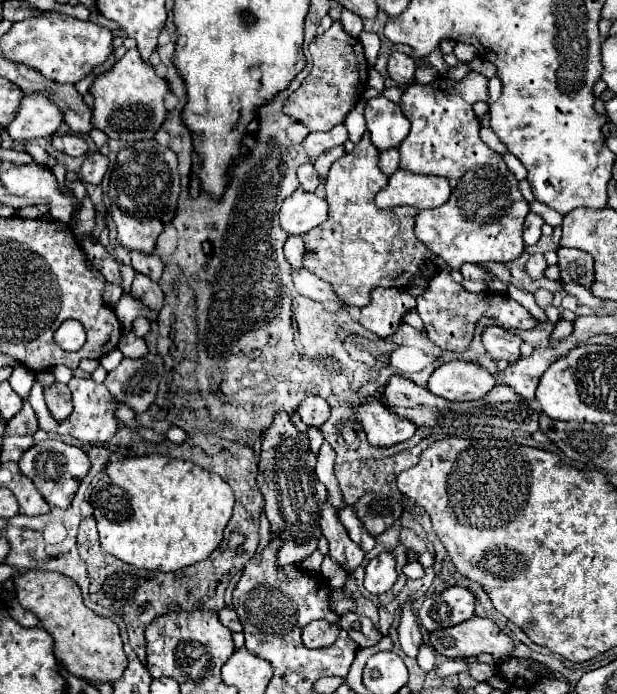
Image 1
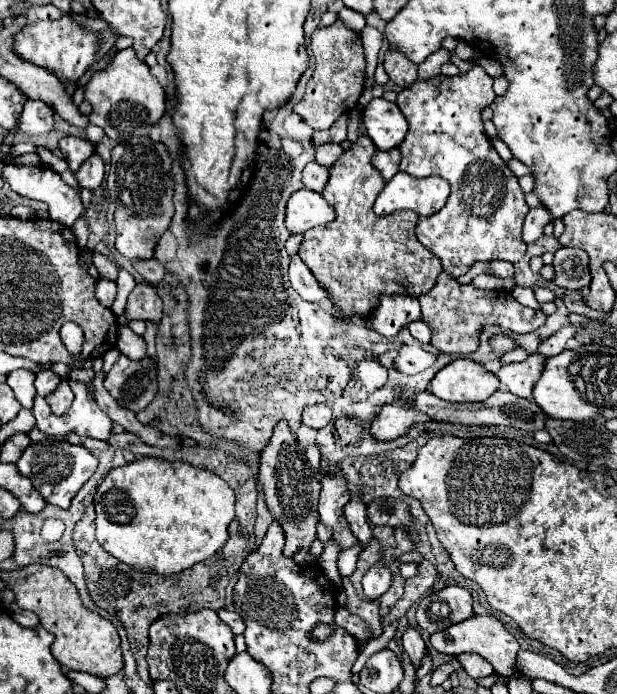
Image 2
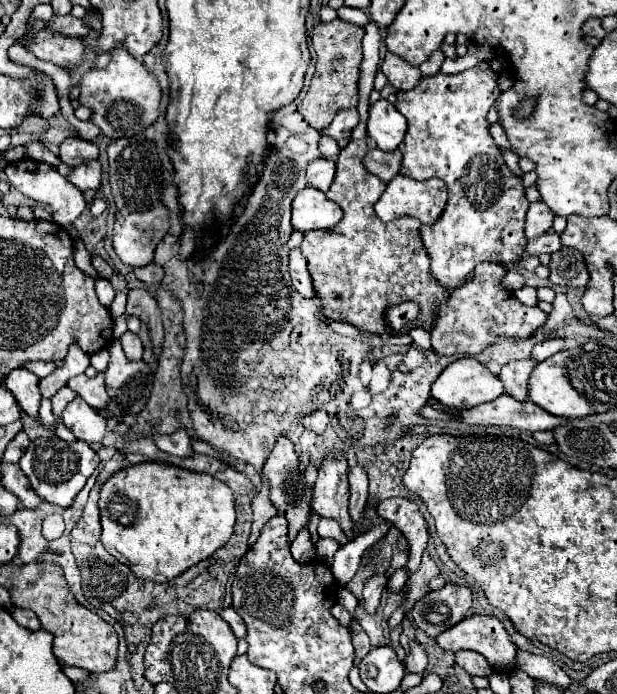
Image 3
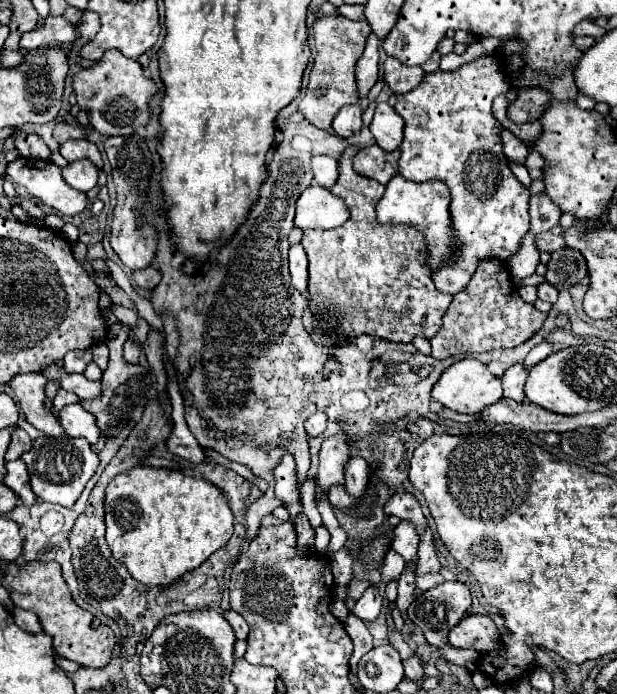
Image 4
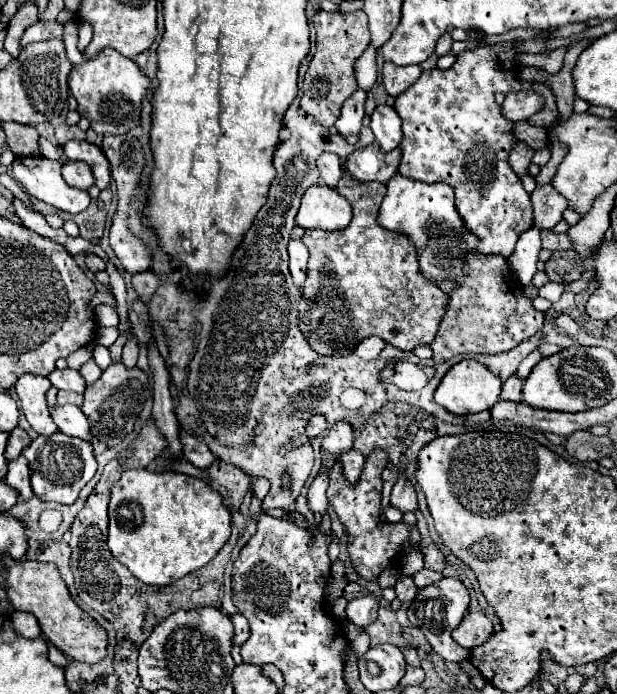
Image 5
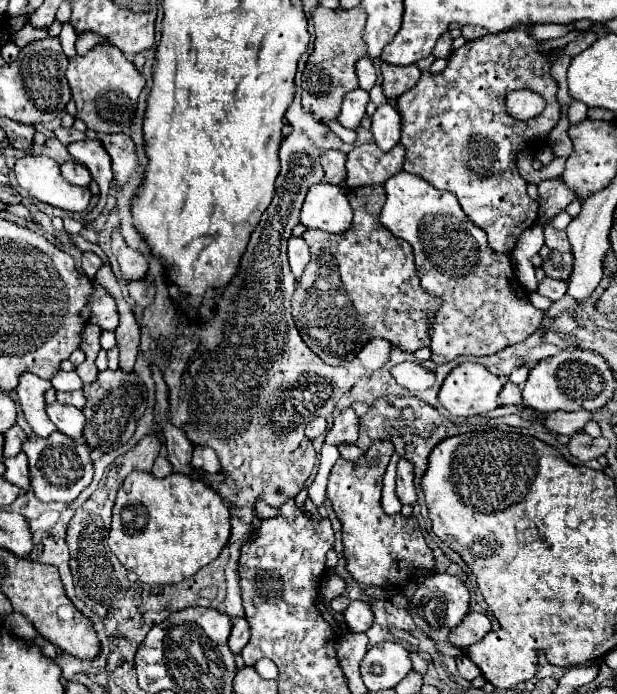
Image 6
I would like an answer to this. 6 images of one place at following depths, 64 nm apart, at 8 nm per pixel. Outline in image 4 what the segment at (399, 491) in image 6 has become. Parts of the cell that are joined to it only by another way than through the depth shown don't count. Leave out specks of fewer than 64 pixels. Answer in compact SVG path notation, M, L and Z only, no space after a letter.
M398 492L398 494L390 496L388 502L384 504L384 512L388 516L398 516L400 520L414 522L418 536L428 528L426 516L422 514L422 508L420 508L418 500L412 494L408 494L408 492Z

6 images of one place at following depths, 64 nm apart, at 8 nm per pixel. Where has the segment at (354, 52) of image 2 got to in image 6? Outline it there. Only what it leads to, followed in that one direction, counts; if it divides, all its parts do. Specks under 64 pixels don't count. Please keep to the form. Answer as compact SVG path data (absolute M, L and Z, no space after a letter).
M316 6L312 10L312 20L316 28L316 42L302 74L302 108L328 124L330 120L340 116L344 96L358 86L354 64L366 54L366 42L362 36L366 12L362 6L356 6L352 10L326 10L322 6Z

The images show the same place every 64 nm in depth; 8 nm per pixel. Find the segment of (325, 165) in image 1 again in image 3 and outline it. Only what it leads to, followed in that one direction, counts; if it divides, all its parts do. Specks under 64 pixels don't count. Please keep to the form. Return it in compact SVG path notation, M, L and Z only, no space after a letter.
M322 136L320 138L318 148L320 148L320 156L326 158L326 160L336 160L338 154L340 154L340 146L336 144L336 140L332 140L328 136Z

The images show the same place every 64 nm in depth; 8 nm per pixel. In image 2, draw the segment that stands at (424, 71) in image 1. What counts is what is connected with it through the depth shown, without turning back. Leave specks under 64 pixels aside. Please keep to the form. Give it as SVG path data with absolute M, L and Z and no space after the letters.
M440 48L436 50L434 54L430 54L418 68L418 80L428 80L428 78L434 78L435 76L440 75L440 66L446 64L450 60L450 54Z

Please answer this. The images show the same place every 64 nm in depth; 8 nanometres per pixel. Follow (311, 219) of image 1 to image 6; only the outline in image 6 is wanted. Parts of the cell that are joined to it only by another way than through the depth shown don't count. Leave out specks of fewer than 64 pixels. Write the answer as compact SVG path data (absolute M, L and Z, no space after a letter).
M328 182L312 186L300 212L300 224L332 234L348 230L352 224L352 208L346 194Z

